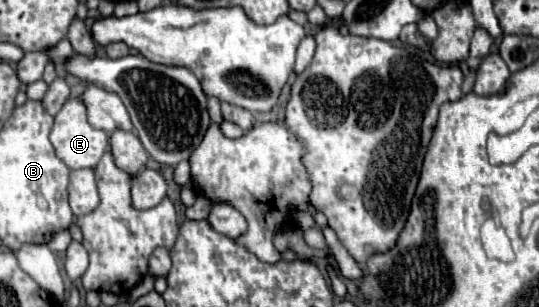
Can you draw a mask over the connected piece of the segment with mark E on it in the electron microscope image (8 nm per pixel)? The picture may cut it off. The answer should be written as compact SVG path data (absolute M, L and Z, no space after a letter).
M70 98L62 106L62 110L56 114L56 122L54 122L50 140L56 148L58 158L62 158L62 162L66 162L66 166L70 166L72 170L76 170L76 168L94 168L100 162L106 148L108 148L108 134L104 130L94 128L88 122L86 106L80 98Z

